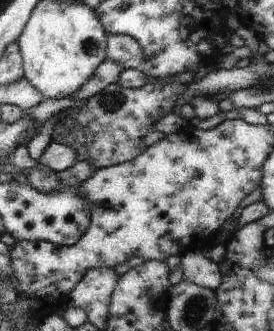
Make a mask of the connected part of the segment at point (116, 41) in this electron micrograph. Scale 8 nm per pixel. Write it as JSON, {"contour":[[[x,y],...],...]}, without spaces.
{"contour":[[[110,35],[107,42],[107,59],[119,64],[123,70],[138,69],[146,61],[143,47],[129,35]]]}

